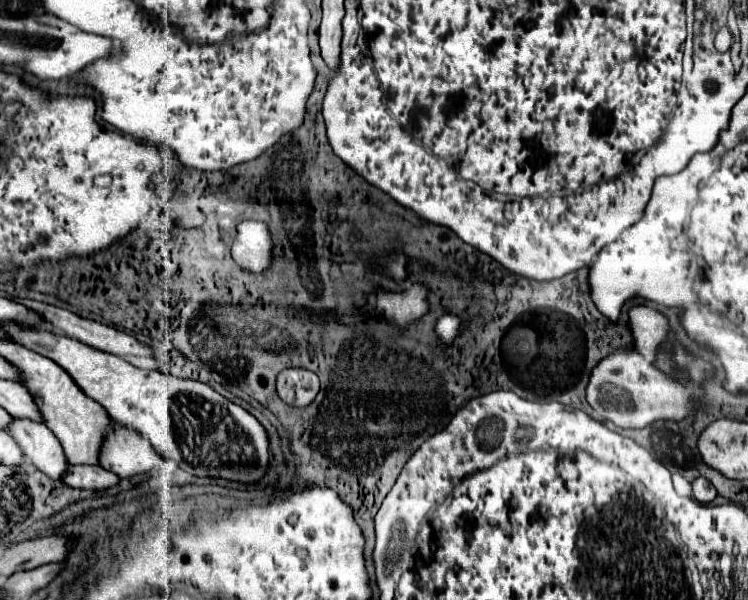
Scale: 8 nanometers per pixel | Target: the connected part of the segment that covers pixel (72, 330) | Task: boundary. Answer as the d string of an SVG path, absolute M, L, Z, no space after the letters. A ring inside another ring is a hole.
M15 300L15 302L23 302L23 306L27 306L29 310L37 310L39 318L43 318L43 322L47 322L47 326L55 332L63 332L65 336L71 336L75 340L83 340L87 346L99 348L103 352L111 352L111 354L131 354L131 356L151 356L153 352L139 344L133 336L119 332L111 326L93 322L93 320L85 320L75 316L69 310L45 304L45 302L31 302L31 300Z

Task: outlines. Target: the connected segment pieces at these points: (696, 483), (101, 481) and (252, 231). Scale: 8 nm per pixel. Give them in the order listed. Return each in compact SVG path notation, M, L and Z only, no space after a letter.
M697 478L692 482L694 496L697 502L709 504L717 497L717 491L705 478Z
M69 464L67 474L63 474L61 480L73 488L103 490L103 488L117 484L119 476L101 468L101 466L73 466L73 464Z
M247 220L237 226L237 238L231 248L233 260L251 272L263 272L271 264L273 238L267 224Z

